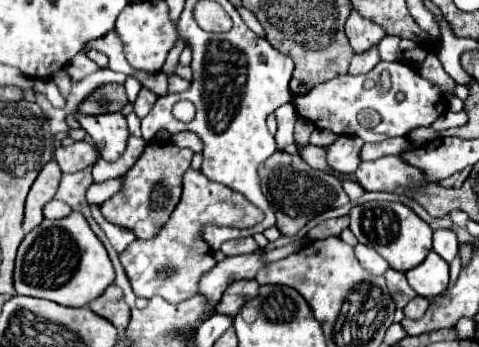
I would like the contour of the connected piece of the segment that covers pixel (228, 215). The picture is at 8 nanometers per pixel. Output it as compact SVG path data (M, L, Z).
M189 167L183 177L181 201L165 227L149 241L135 239L119 255L119 259L137 297L151 299L159 295L169 303L181 303L197 293L201 275L205 275L217 263L211 247L207 247L207 241L203 239L203 227L219 225L245 229L253 227L257 221L263 221L263 211L259 211L259 207L243 199L243 195L237 191L231 191L229 187L211 181L201 171Z

